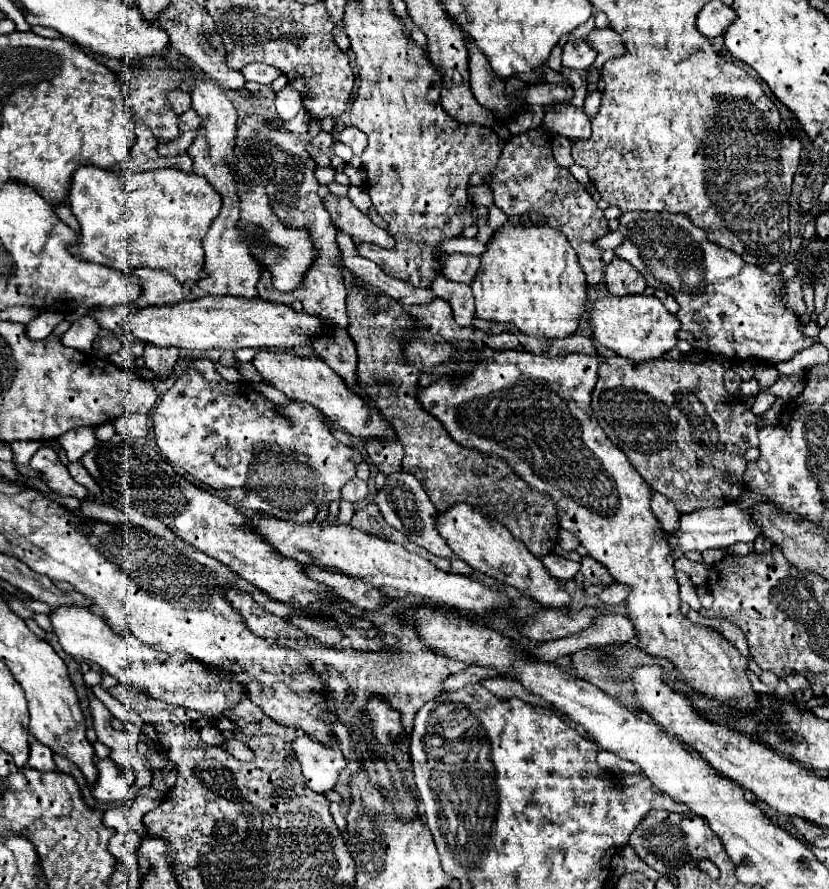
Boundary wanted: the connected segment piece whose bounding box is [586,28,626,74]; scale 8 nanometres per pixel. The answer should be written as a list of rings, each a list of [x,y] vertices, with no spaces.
[[[594,28],[594,30],[586,36],[586,40],[588,40],[588,42],[596,48],[596,52],[598,52],[596,62],[594,62],[594,68],[596,68],[600,74],[602,74],[602,66],[604,66],[608,60],[620,58],[620,56],[624,56],[624,52],[626,52],[626,46],[624,46],[620,34],[614,32],[612,28],[606,28],[606,30]]]

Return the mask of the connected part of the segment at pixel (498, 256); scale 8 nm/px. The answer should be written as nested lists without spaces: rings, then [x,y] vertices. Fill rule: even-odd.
[[[510,218],[486,242],[486,252],[472,286],[476,298],[476,316],[494,322],[514,322],[528,336],[550,340],[570,336],[586,302],[586,280],[576,252],[564,234],[544,222],[522,224]]]

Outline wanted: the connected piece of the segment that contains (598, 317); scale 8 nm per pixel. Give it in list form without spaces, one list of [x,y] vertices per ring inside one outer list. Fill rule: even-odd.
[[[624,294],[624,296],[600,296],[590,312],[592,338],[614,350],[618,356],[630,358],[634,362],[644,362],[652,358],[660,358],[664,352],[676,346],[676,332],[680,328],[680,320],[670,314],[664,304],[654,296],[646,294]]]

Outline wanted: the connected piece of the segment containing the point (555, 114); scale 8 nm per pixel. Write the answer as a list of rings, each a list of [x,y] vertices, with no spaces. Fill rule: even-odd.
[[[560,104],[558,108],[548,110],[544,114],[544,126],[570,140],[586,140],[592,134],[592,118],[584,112],[584,108],[572,104]]]

